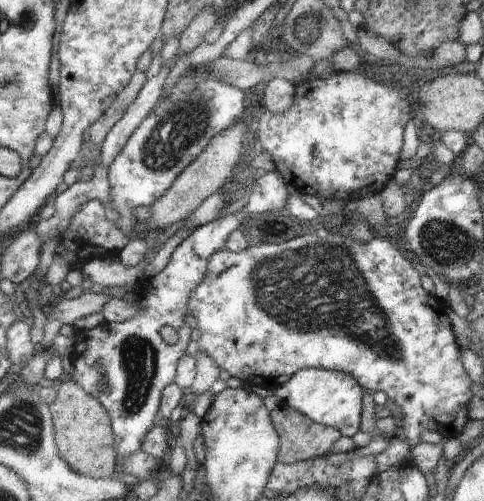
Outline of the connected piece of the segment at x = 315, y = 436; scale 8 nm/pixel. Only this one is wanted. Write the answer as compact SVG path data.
M279 403L272 410L271 420L279 437L277 463L288 465L328 456L333 444L343 436L336 428L316 424L316 422L310 421L310 418L302 416L300 412L292 410L290 406L286 406L284 403Z

